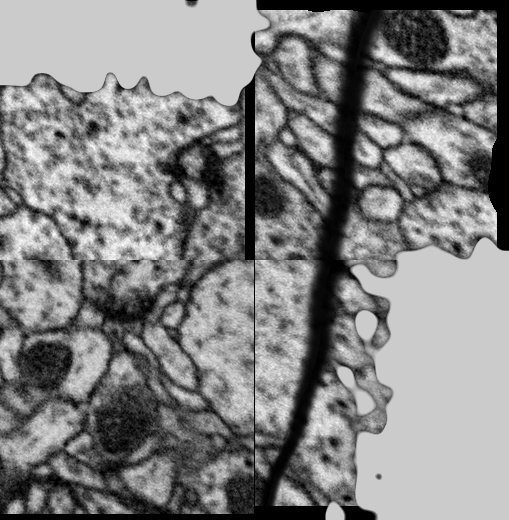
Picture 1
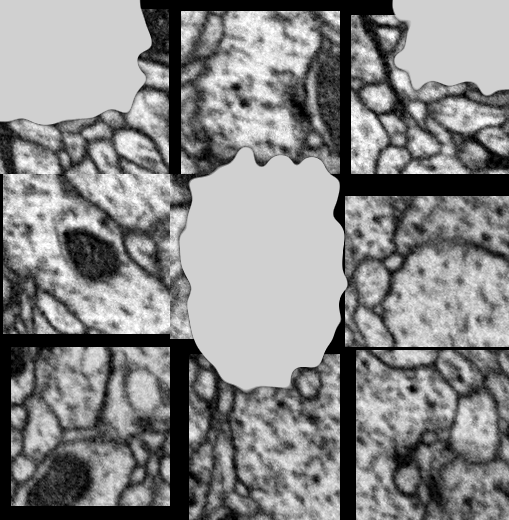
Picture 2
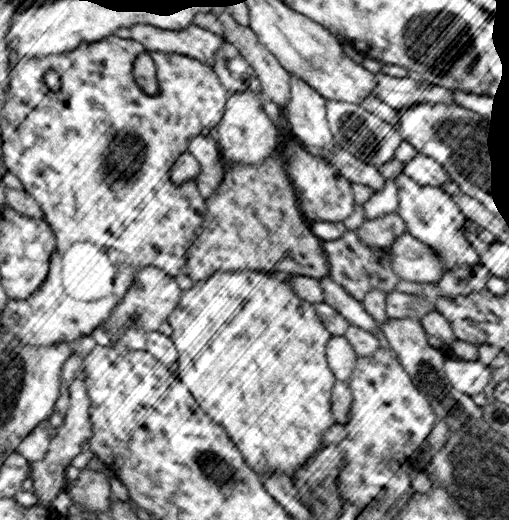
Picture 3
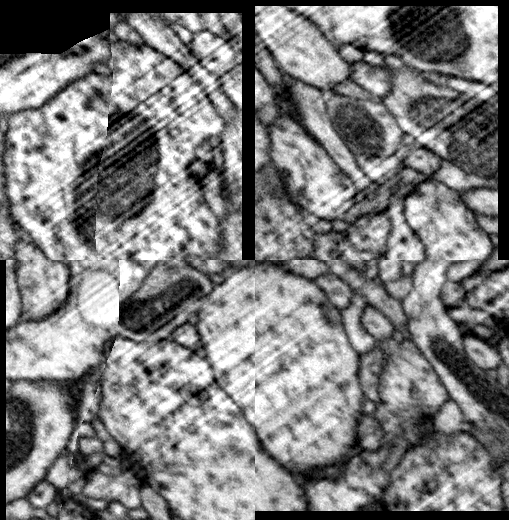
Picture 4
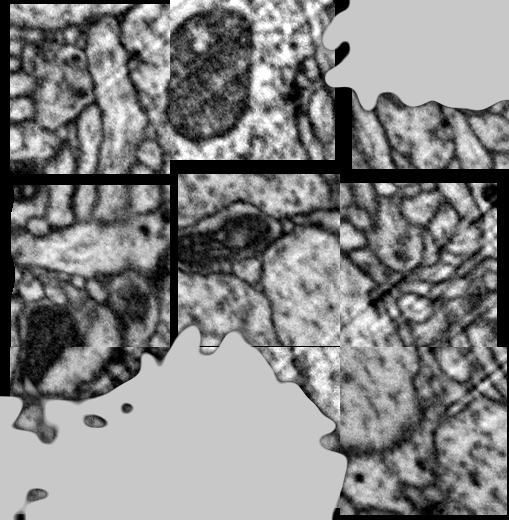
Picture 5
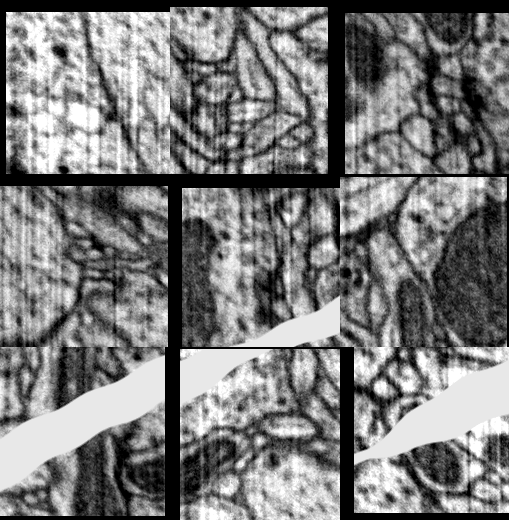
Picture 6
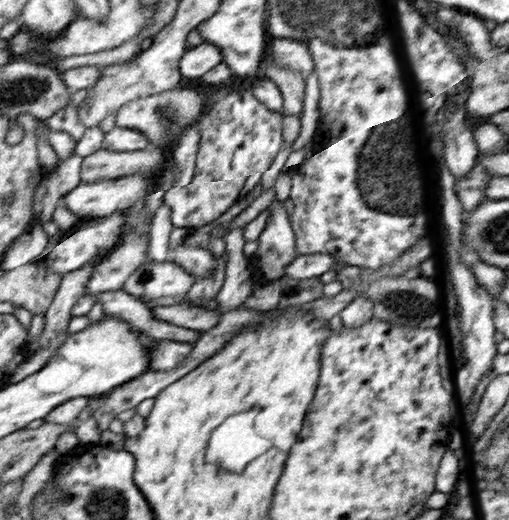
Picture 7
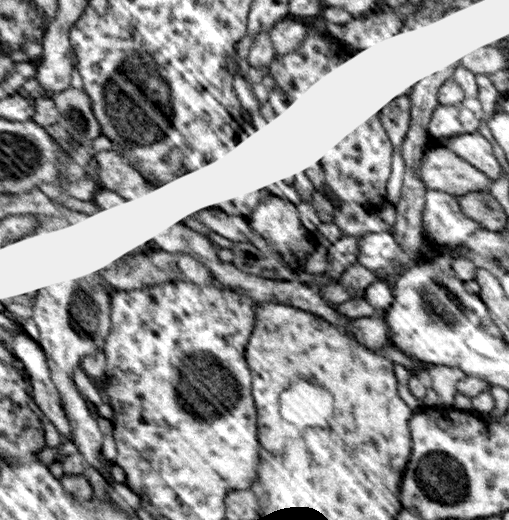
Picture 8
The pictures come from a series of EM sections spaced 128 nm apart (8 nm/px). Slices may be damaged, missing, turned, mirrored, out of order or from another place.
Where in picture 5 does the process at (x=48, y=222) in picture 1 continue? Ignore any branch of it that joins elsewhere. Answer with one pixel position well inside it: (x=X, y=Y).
(x=145, y=192)

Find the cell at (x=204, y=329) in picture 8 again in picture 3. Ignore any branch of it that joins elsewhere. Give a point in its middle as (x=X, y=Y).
(x=181, y=467)

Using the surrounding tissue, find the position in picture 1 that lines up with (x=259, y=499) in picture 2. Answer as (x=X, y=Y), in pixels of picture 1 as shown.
(x=34, y=206)

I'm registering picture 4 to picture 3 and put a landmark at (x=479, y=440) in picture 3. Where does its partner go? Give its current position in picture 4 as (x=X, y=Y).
(x=498, y=411)

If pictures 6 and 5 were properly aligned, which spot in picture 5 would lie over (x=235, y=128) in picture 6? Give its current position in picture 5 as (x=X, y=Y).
(x=425, y=263)

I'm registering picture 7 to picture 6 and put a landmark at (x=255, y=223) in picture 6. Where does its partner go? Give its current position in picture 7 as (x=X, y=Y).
(x=342, y=61)

